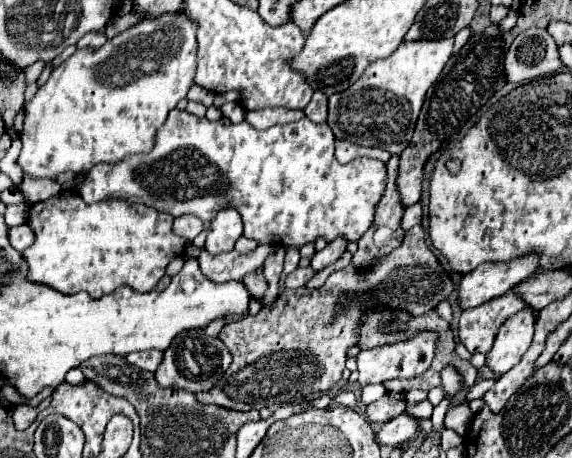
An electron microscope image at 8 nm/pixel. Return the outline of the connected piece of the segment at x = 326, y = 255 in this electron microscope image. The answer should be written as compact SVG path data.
M334 238L334 242L328 242L324 250L316 252L316 256L312 258L312 264L310 266L314 270L322 270L322 268L334 264L346 252L346 244L348 244L346 238Z

